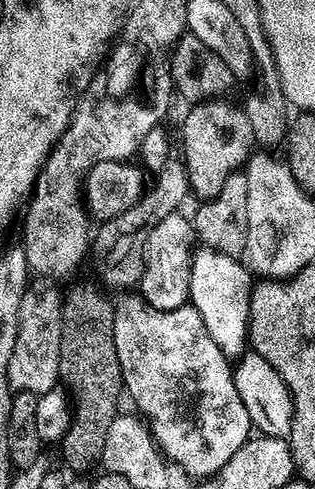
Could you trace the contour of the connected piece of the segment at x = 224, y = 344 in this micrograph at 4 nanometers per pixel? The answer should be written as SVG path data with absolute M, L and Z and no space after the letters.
M200 247L192 259L192 278L190 279L190 304L202 315L210 339L230 359L236 359L245 352L248 340L248 304L252 298L254 277L243 264L240 265L230 253L219 253L216 249Z

